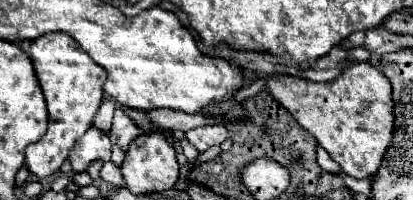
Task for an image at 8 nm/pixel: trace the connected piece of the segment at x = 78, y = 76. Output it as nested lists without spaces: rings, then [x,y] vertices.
[[[49,32],[35,38],[31,42],[29,56],[47,100],[49,128],[39,142],[27,146],[25,164],[37,178],[47,178],[61,168],[75,142],[91,128],[103,100],[103,84],[107,80],[107,72],[95,64],[89,54],[83,52],[81,46],[65,32]]]

